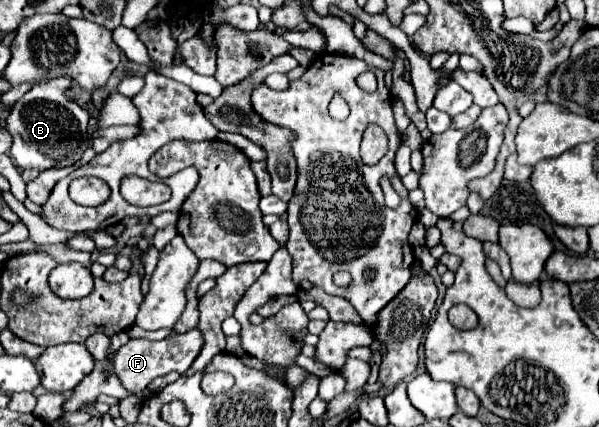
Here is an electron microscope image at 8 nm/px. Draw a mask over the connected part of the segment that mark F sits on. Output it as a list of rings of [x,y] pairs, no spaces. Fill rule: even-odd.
[[[193,328],[185,334],[171,334],[161,342],[149,342],[149,340],[129,340],[113,358],[113,372],[117,372],[123,388],[131,394],[139,394],[143,392],[149,382],[157,376],[165,376],[173,370],[185,374],[187,368],[193,364],[193,360],[199,356],[201,348],[203,348],[205,340],[203,340],[203,332],[199,332],[199,328]]]

